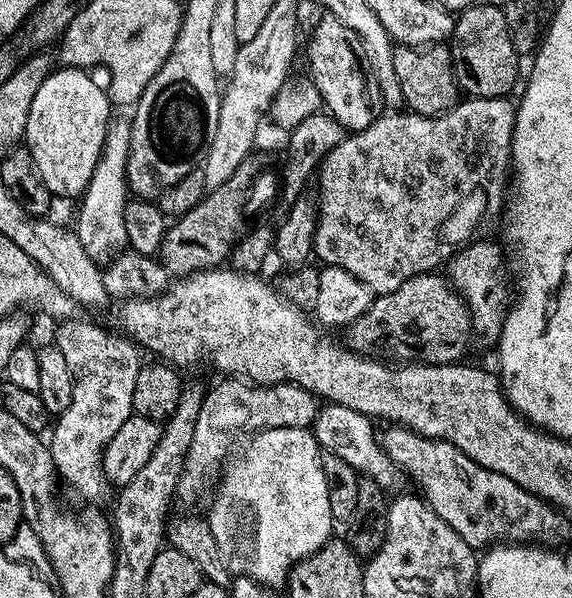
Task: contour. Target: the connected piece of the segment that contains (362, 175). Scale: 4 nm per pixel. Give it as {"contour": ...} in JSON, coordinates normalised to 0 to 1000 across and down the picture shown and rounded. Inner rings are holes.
{"contour":[[[888,161],[820,162],[801,167],[783,189],[769,189],[764,196],[743,196],[736,189],[720,186],[706,186],[708,189],[680,186],[659,196],[656,206],[649,206],[649,212],[605,226],[593,242],[568,261],[558,278],[558,296],[561,293],[558,361],[547,401],[552,435],[561,435],[561,440],[568,443],[600,446],[600,453],[614,453],[614,460],[621,460],[621,467],[642,473],[642,480],[659,493],[691,487],[691,480],[698,480],[698,473],[734,457],[755,457],[766,446],[776,445],[794,423],[829,401],[834,391],[827,390],[839,386],[841,375],[858,368],[869,355],[874,358],[885,341],[886,298],[892,294],[897,273],[897,221],[904,197],[899,171],[893,172],[890,167]]]}

